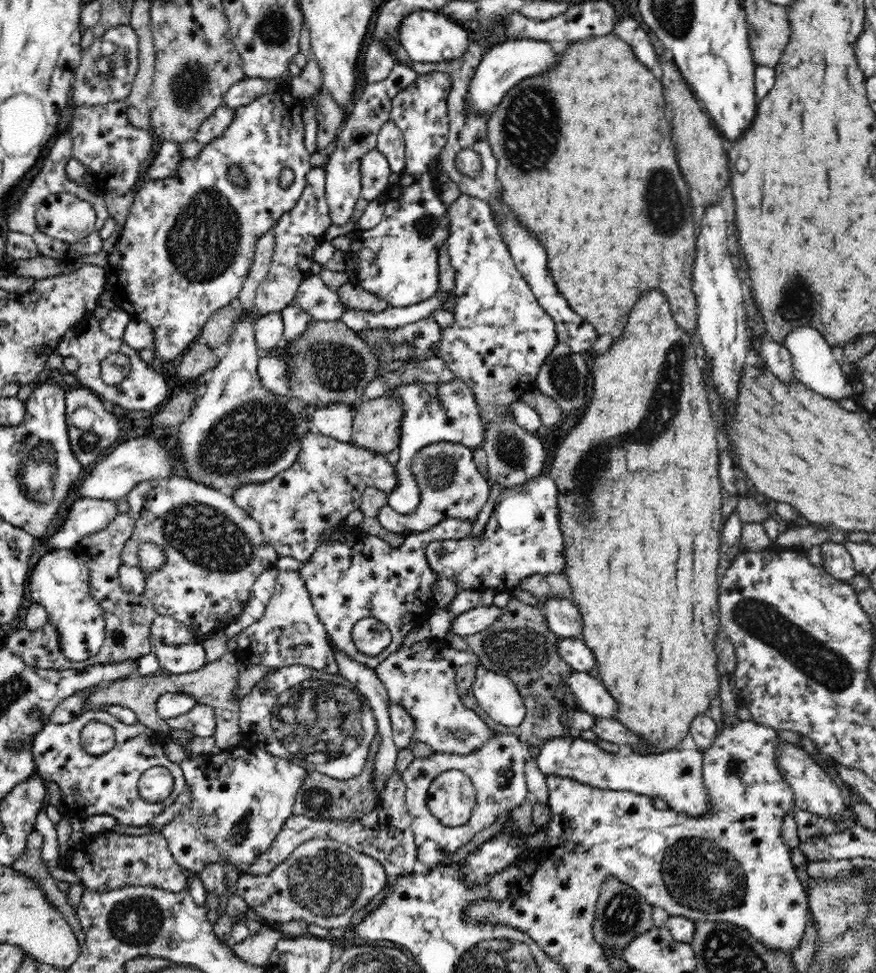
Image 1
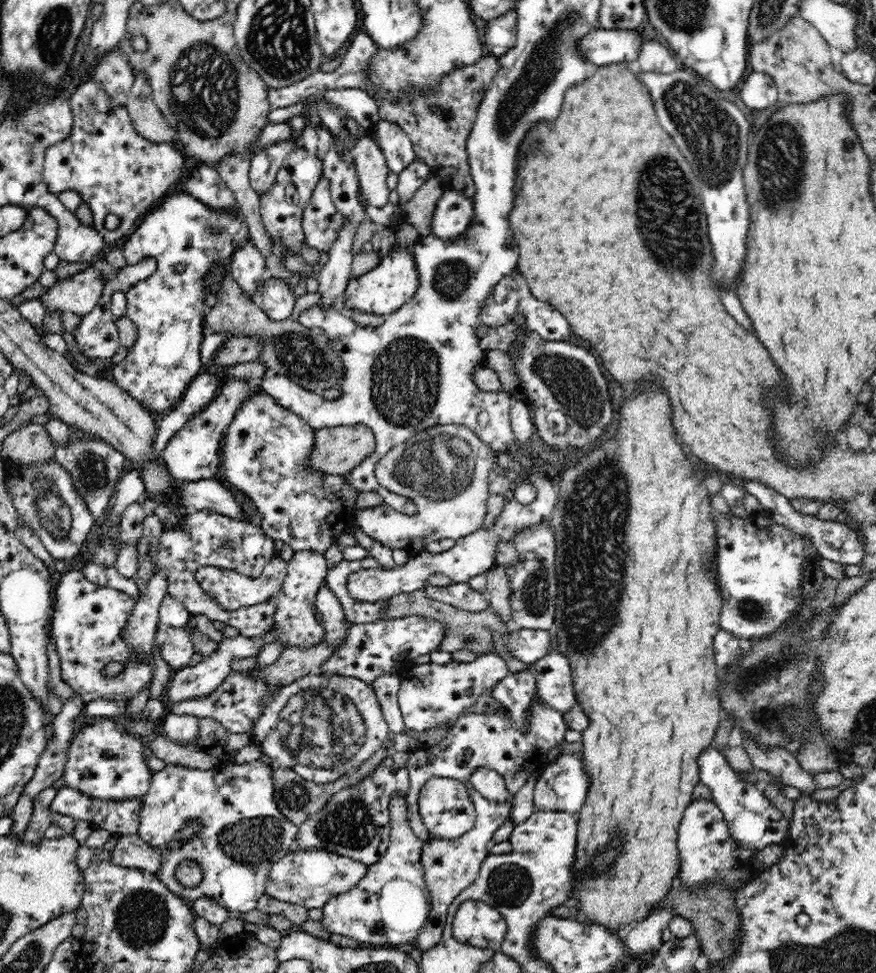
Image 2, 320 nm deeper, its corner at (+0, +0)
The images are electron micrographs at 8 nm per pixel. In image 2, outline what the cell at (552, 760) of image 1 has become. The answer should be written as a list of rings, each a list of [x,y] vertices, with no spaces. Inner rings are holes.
[[[560,754],[555,760],[546,764],[536,782],[535,808],[577,815],[592,786],[584,761],[579,754]]]

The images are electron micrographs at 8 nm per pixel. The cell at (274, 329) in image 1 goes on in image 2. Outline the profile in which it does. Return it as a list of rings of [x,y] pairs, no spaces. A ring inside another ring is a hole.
[[[270,278],[262,284],[262,292],[258,298],[261,310],[275,322],[291,318],[296,302],[296,294],[287,282]]]

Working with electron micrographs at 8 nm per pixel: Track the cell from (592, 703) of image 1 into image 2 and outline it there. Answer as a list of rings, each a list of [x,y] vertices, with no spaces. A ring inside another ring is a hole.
[[[548,652],[533,667],[536,673],[537,693],[550,708],[562,714],[578,708],[572,684],[572,667],[563,654]]]

